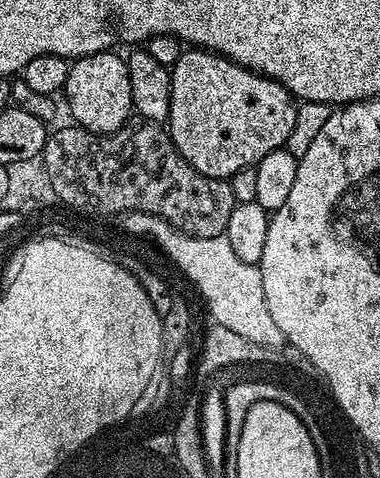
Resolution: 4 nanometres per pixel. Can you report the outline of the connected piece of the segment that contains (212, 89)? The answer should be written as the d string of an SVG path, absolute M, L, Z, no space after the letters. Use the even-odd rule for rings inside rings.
M201 48L183 49L180 60L176 60L176 64L170 67L170 116L168 119L168 133L174 142L174 147L180 152L180 156L184 156L184 160L188 160L188 164L192 164L192 168L199 170L204 176L229 180L233 174L240 172L240 168L255 167L264 156L268 156L268 152L283 149L287 140L289 140L289 133L292 132L296 121L297 110L298 107L294 95L289 94L275 78L265 78L263 74L258 74L255 70L244 68L240 64L236 64L219 54L213 54L210 50Z

